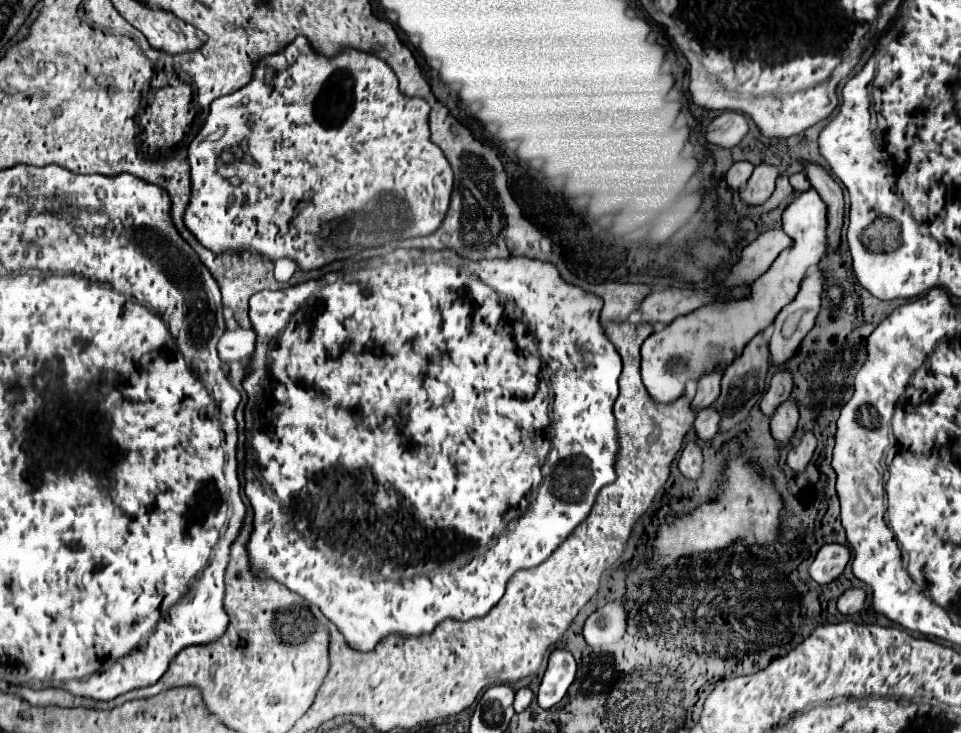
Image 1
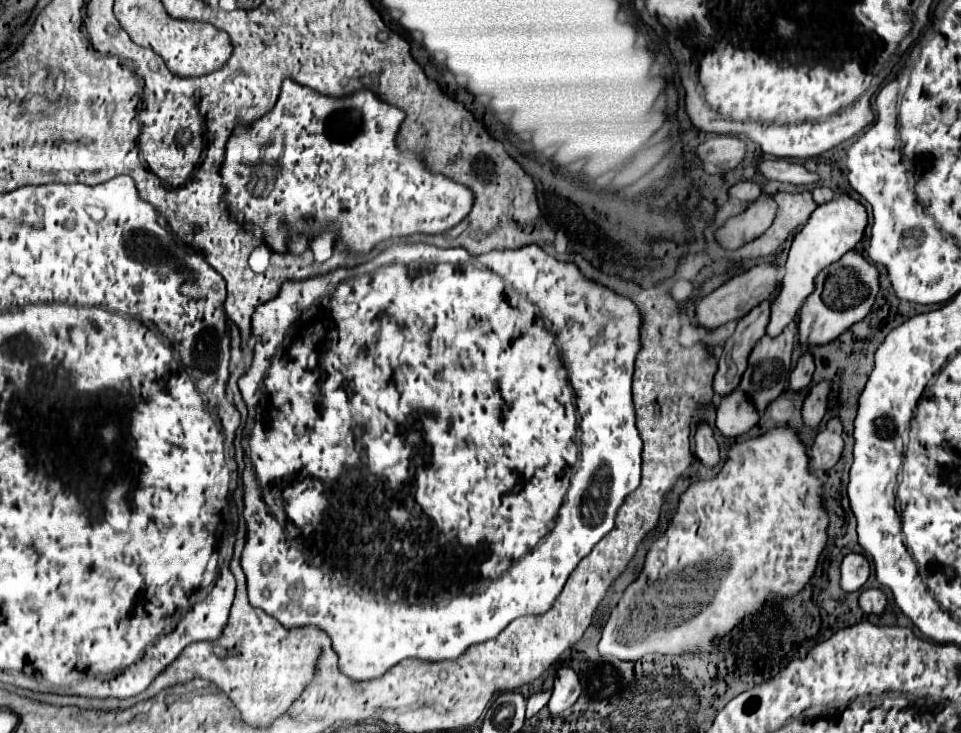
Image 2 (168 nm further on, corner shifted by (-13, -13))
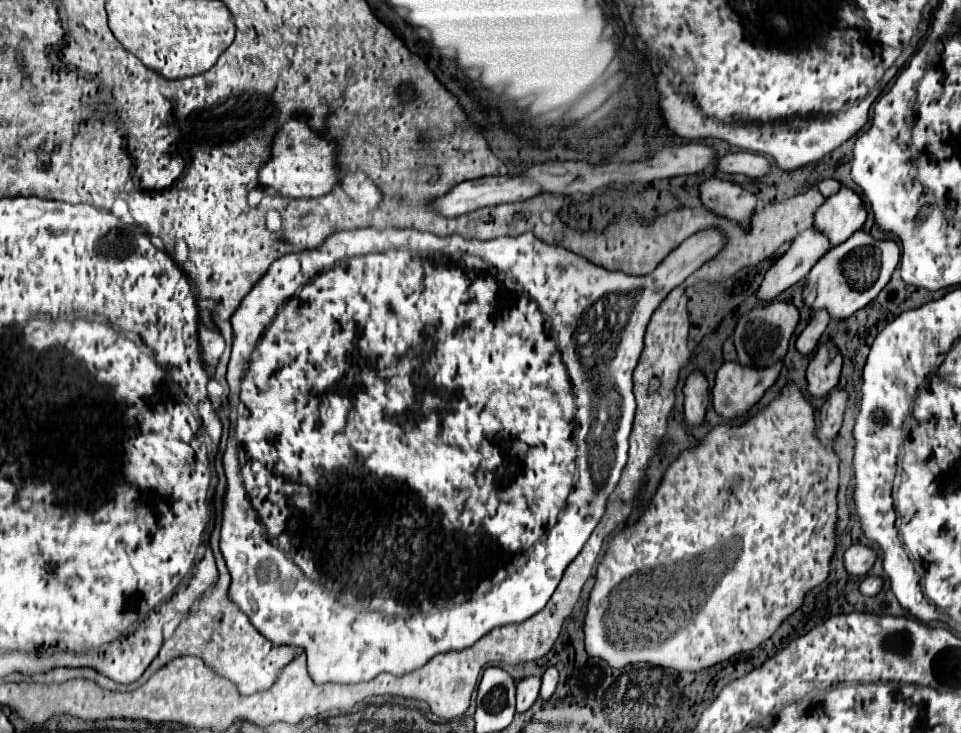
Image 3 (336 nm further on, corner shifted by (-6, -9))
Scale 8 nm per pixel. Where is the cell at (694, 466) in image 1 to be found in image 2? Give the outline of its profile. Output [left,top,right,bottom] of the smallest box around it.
[695,423,719,467]

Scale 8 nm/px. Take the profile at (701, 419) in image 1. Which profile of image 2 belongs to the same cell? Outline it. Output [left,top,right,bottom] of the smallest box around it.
[715,389,759,437]

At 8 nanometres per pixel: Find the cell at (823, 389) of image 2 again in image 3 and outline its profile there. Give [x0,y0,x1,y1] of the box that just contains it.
[806,341,842,397]

